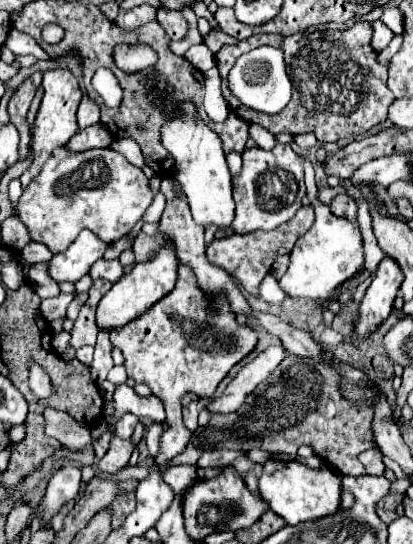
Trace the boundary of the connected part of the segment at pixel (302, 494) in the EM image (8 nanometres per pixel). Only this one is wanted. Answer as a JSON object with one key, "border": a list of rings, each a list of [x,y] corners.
{"border":[[[272,459],[264,463],[264,473],[258,479],[258,491],[270,503],[270,509],[286,519],[288,525],[300,525],[304,521],[316,521],[340,511],[342,475],[328,465],[310,469],[298,461]]]}

